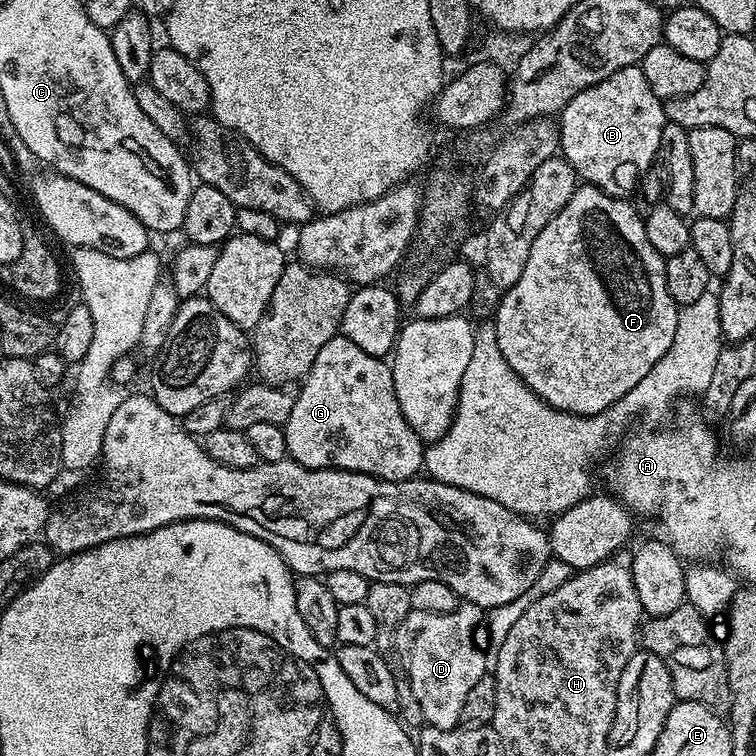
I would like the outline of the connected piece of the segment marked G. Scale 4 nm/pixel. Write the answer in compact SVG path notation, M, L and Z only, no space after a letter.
M342 334L330 338L326 346L318 350L314 366L310 366L296 392L294 410L290 410L290 418L282 427L288 456L307 468L341 468L377 476L379 480L411 480L424 467L426 444L418 438L410 422L406 422L398 406L391 367L381 357L366 354L366 350L354 346L354 342Z

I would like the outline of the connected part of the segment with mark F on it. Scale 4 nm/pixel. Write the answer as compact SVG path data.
M581 183L576 193L542 226L542 234L534 238L534 246L530 246L530 258L526 258L526 266L519 276L518 282L510 286L501 296L500 305L496 308L494 323L498 334L498 347L502 349L502 358L510 362L510 370L518 374L518 378L534 394L538 394L549 404L551 408L557 408L563 412L573 412L575 416L593 416L602 410L606 410L618 398L630 394L650 370L654 370L654 362L670 350L670 342L674 342L674 330L678 326L678 306L670 298L670 290L666 290L666 274L664 273L665 257L650 246L650 238L646 238L646 226L644 216L636 213L628 205L627 199L619 196L611 196L602 190L598 190L592 184Z

